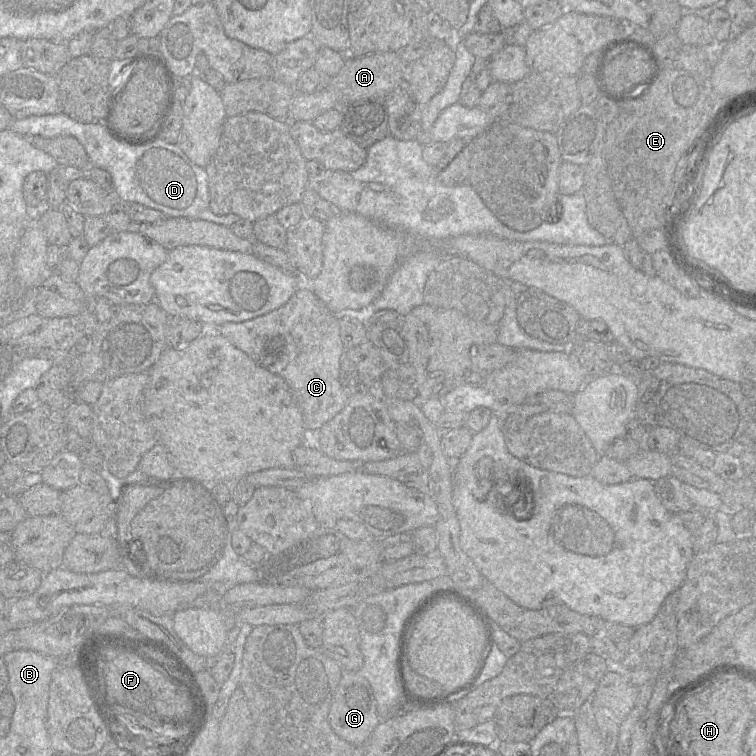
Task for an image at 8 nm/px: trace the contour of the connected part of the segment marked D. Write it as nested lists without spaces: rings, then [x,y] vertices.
[[[63,113],[15,119],[9,128],[24,137],[75,137],[83,145],[91,166],[102,168],[111,175],[113,192],[121,202],[142,204],[161,211],[166,217],[201,219],[226,227],[240,219],[234,213],[218,215],[211,210],[206,169],[192,162],[178,144],[157,138],[141,145],[130,145],[112,138],[101,122],[84,123]]]

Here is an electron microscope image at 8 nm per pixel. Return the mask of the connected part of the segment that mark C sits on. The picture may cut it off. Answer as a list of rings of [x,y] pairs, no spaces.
[[[301,284],[281,307],[244,322],[226,322],[220,326],[220,332],[258,365],[286,381],[301,411],[307,432],[316,433],[322,425],[338,414],[349,400],[339,381],[340,362],[346,351],[340,337],[339,321],[338,316],[327,308],[308,284]]]

